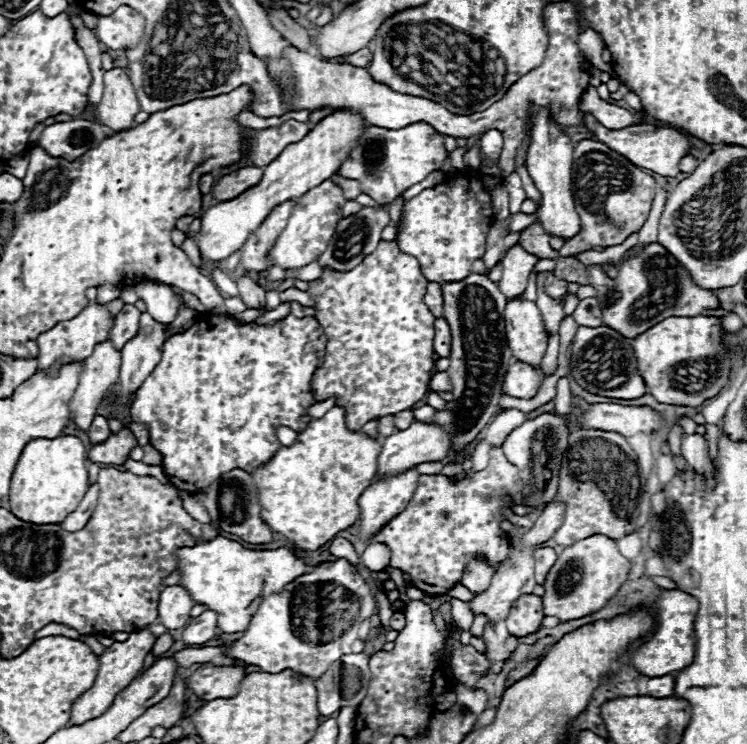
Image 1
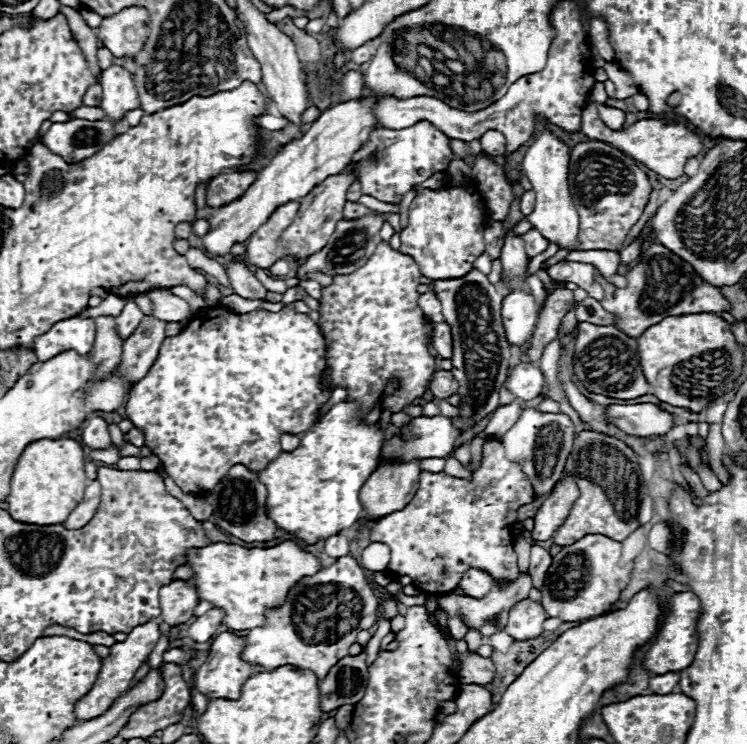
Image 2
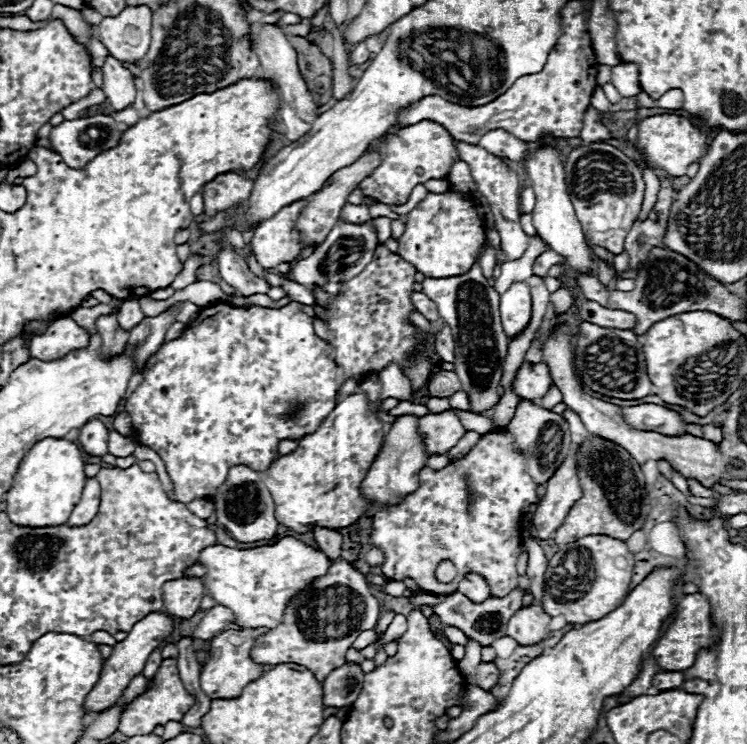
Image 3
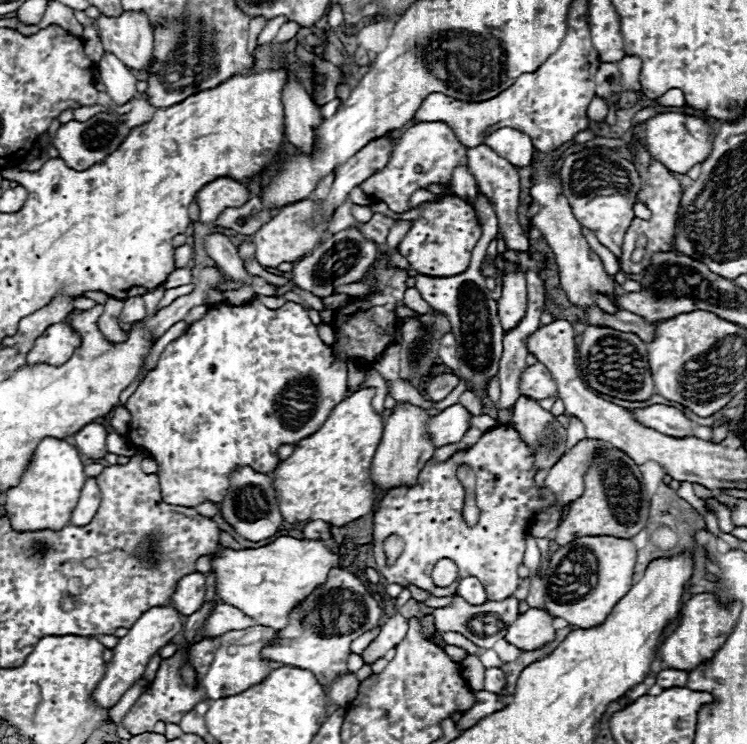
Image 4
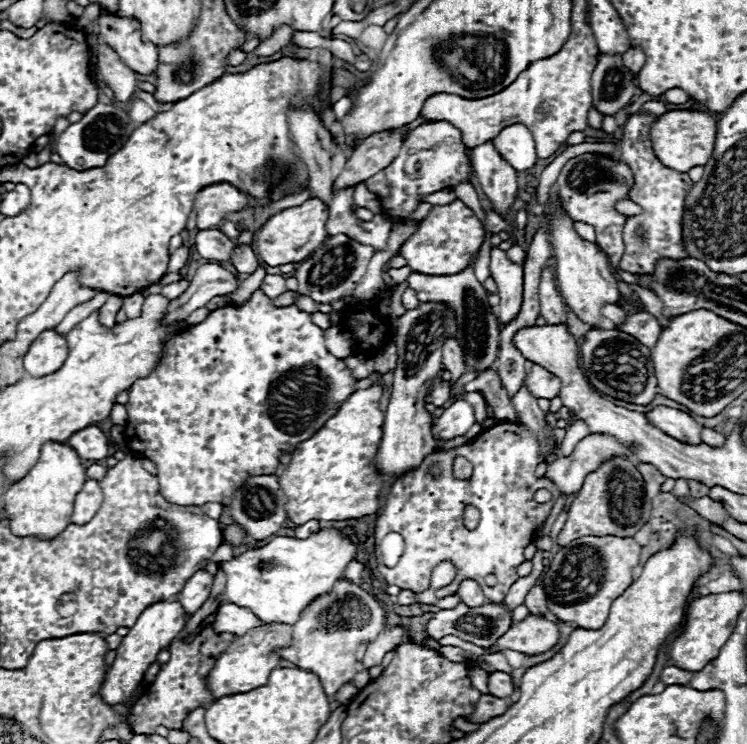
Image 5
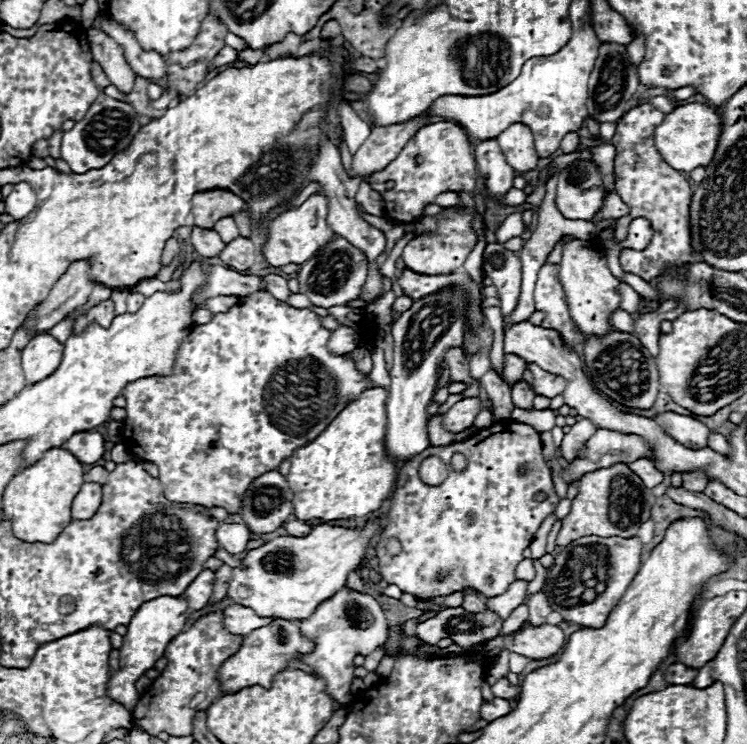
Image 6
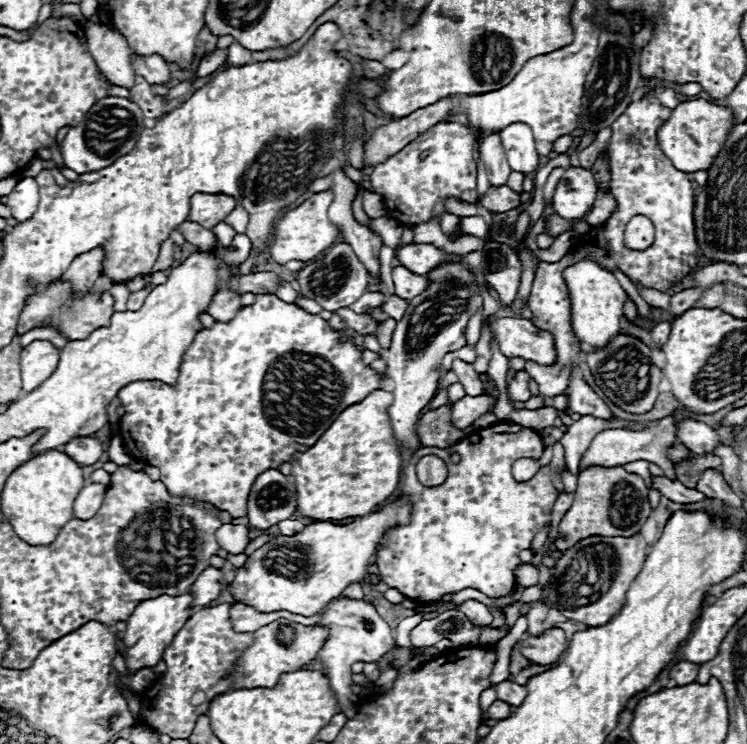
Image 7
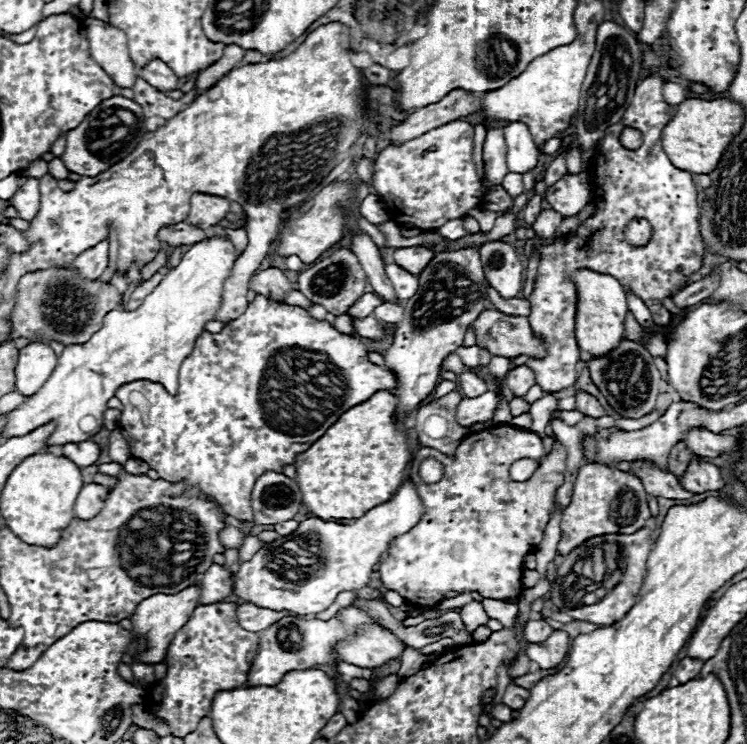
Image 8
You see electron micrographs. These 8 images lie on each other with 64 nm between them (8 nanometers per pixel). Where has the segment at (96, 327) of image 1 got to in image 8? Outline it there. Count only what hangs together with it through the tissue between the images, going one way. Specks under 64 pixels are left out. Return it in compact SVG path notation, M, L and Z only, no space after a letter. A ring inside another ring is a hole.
M32 342L18 354L16 364L16 390L22 396L30 396L50 378L56 368L58 356L44 342Z

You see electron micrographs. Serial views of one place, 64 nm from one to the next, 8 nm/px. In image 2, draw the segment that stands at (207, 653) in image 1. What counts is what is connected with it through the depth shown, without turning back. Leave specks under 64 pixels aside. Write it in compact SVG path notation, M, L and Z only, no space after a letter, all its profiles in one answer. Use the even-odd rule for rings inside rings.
M169 648L163 654L163 661L182 665L184 663L189 662L191 659L193 659L195 657L195 654L196 652L193 649L190 649L185 652L180 648Z

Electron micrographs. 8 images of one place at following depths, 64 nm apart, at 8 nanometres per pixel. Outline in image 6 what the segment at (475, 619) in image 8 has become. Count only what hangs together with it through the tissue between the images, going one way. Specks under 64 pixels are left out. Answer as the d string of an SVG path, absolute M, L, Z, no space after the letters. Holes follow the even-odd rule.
M464 588L464 592L466 592L464 604L462 604L464 610L468 610L468 612L480 612L480 610L486 608L484 600L478 596L478 592L474 588Z

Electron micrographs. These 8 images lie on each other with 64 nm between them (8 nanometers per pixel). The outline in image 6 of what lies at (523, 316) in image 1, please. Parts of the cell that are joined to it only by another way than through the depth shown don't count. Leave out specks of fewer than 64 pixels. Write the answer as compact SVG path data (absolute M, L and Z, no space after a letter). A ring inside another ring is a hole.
M500 244L488 246L488 254L490 258L486 274L498 290L502 316L510 316L520 298L520 282L522 282L520 258L514 252L502 248Z

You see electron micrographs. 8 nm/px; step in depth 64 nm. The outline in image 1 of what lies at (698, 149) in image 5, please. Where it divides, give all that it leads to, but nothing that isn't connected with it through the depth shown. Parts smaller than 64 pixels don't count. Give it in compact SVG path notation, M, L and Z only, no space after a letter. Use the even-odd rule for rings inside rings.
M586 114L586 126L596 134L598 142L604 142L610 150L616 150L620 156L628 158L632 164L640 168L648 168L660 176L676 176L678 174L678 162L690 154L692 144L690 140L676 128L666 124L636 124L628 126L624 130L608 130L604 128L592 114Z

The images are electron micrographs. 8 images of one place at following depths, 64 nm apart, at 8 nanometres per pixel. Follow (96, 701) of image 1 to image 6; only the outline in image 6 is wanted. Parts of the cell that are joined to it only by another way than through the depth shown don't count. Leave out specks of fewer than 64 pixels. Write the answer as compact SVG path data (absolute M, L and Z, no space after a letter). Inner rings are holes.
M160 596L160 598L154 598L140 606L140 610L134 614L132 622L128 624L128 632L126 632L122 648L120 648L120 658L118 658L120 668L112 672L112 678L108 682L108 696L112 700L120 702L128 710L132 710L136 706L136 702L140 698L138 690L136 690L136 680L156 664L156 660L164 654L168 642L182 632L190 614L192 612L188 610L188 602L184 598L176 598L176 596Z

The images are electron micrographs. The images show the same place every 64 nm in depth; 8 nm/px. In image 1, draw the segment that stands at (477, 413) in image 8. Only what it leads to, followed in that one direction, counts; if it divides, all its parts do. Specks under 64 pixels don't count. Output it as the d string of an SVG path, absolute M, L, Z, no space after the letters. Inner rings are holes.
M412 422L410 428L398 430L396 434L384 438L382 450L378 454L378 472L376 478L388 478L388 476L398 476L422 462L438 462L446 458L448 454L448 434L442 430L442 426L434 424L422 424L422 422Z

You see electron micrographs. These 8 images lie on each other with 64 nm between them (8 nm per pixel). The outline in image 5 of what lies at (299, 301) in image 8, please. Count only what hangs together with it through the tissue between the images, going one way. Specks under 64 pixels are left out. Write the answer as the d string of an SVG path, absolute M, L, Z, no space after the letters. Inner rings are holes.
M266 274L266 278L264 278L262 284L260 284L260 290L262 290L266 296L276 298L276 296L280 296L282 292L286 292L284 278L282 278L282 276L274 276L274 274Z

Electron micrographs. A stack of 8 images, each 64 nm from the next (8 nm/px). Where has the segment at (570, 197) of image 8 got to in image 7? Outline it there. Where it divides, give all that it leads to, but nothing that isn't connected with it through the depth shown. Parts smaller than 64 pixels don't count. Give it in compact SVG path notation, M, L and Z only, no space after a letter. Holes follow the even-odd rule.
M570 166L556 186L552 206L562 218L582 218L594 206L596 192L598 188L592 172L582 166Z

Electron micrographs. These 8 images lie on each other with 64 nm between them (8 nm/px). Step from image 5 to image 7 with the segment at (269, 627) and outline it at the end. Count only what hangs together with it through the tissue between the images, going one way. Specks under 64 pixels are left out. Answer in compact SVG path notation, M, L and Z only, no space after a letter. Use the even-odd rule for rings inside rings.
M284 618L260 628L254 632L254 642L250 648L246 648L232 672L232 688L272 688L278 684L280 674L300 670L300 666L310 664L314 660L326 640L328 628L310 628L302 624L288 622Z

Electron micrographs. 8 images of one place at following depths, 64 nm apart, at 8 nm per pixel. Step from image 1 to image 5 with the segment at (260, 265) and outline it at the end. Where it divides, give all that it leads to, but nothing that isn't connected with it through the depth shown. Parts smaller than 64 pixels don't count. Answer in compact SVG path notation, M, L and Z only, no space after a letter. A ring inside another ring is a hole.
M310 198L300 206L286 208L274 214L264 228L256 234L256 254L268 266L282 266L288 262L306 260L326 238L326 222L328 222L328 206L320 198Z

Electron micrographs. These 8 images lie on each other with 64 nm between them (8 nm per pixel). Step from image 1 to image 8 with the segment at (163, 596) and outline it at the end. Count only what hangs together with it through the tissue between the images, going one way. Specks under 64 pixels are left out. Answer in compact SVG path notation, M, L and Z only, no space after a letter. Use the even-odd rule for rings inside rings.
M212 564L200 578L200 604L216 604L232 594L232 574L218 564Z

